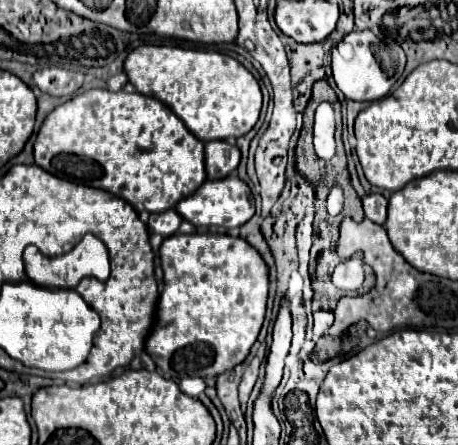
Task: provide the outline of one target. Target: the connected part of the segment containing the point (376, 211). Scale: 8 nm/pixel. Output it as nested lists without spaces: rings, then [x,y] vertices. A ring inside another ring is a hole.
[[[367,194],[363,198],[363,210],[366,218],[383,224],[387,218],[388,200],[381,194]]]

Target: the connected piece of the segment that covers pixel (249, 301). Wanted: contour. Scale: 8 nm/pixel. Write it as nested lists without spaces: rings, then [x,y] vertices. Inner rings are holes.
[[[193,232],[193,234],[173,234],[163,240],[161,244],[161,268],[165,272],[165,288],[159,296],[159,326],[155,326],[155,334],[151,334],[151,342],[147,342],[147,352],[153,358],[153,362],[163,370],[165,378],[171,378],[175,382],[181,382],[183,376],[199,376],[199,378],[213,378],[223,374],[225,370],[235,368],[241,364],[251,346],[255,344],[259,330],[263,326],[265,310],[267,310],[267,294],[269,294],[269,266],[261,258],[261,254],[243,238],[229,236],[229,234],[213,234],[213,232]]]

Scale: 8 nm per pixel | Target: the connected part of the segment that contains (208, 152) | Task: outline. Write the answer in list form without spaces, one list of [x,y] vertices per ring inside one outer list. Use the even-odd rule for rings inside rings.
[[[213,140],[205,144],[205,170],[209,180],[225,178],[233,170],[237,170],[241,160],[241,152],[235,144],[225,140]]]

